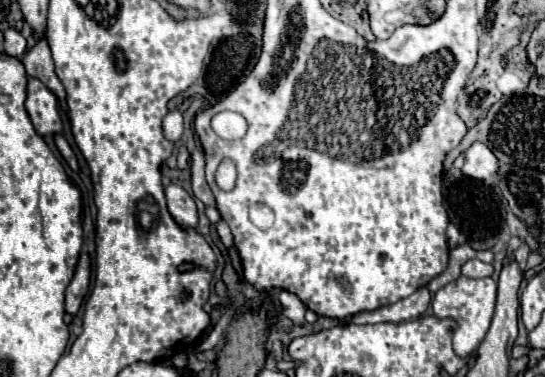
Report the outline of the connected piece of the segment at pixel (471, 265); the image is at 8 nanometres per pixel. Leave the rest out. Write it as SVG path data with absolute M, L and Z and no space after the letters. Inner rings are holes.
M468 259L464 265L462 265L462 275L466 277L488 277L492 275L492 265L490 263L484 263L480 259Z

